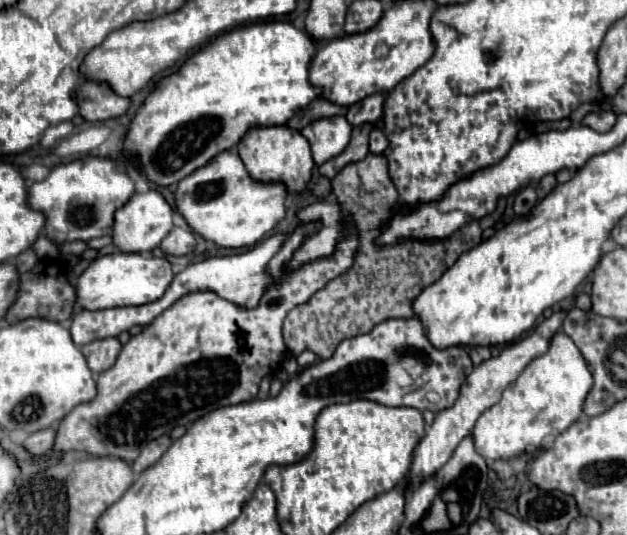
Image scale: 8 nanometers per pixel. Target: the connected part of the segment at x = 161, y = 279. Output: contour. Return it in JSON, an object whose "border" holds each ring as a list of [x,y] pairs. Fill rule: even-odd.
{"border":[[[110,253],[94,259],[76,281],[78,307],[88,311],[100,311],[108,307],[146,305],[164,295],[172,281],[172,267],[166,259],[140,255],[140,253]]]}

